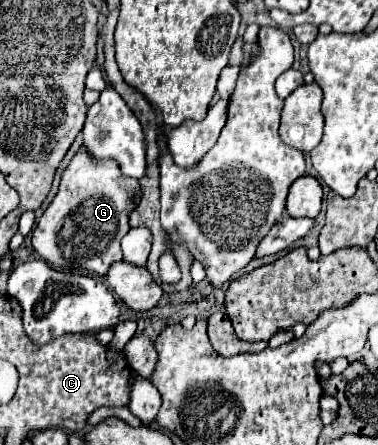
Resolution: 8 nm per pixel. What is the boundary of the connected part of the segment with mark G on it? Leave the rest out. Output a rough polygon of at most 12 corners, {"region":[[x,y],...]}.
{"region":[[79,150],[33,230],[59,272],[105,276],[139,194]]}

